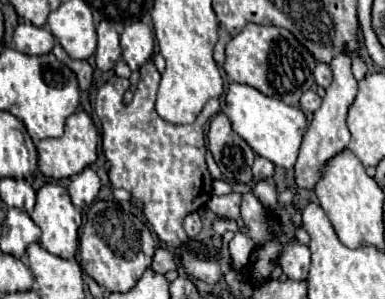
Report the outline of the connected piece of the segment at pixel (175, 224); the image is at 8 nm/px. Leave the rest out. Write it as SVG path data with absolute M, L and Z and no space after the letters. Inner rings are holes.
M149 60L141 68L141 80L133 92L133 108L113 102L111 108L101 108L101 88L95 98L95 112L101 122L101 146L105 158L111 162L109 180L113 188L125 188L135 198L145 202L145 218L157 232L159 240L167 246L177 246L187 240L181 220L205 206L213 192L213 178L205 162L205 136L203 124L207 124L219 112L219 100L209 100L197 120L189 126L175 126L161 120L155 110L155 102L161 75Z

